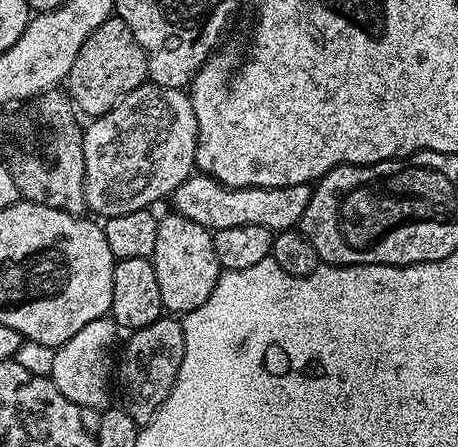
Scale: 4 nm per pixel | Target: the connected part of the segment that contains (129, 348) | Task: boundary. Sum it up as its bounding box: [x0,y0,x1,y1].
[117,315,183,427]

